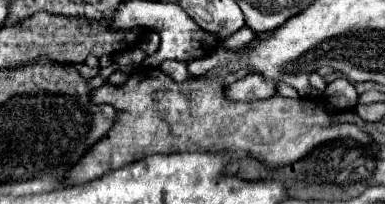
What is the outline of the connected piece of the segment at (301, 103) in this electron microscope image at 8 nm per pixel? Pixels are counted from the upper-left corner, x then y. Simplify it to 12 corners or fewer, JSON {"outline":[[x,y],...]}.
{"outline":[[219,81],[93,89],[109,133],[67,185],[157,153],[247,151],[267,167],[369,137],[323,101],[225,99]]}

